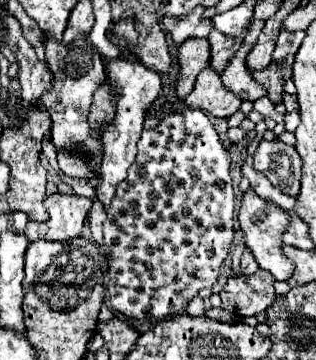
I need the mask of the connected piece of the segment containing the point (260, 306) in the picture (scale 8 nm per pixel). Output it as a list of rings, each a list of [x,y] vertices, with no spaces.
[[[264,269],[256,271],[254,275],[232,277],[220,291],[222,309],[232,311],[240,317],[250,317],[266,311],[274,299],[274,277]]]

